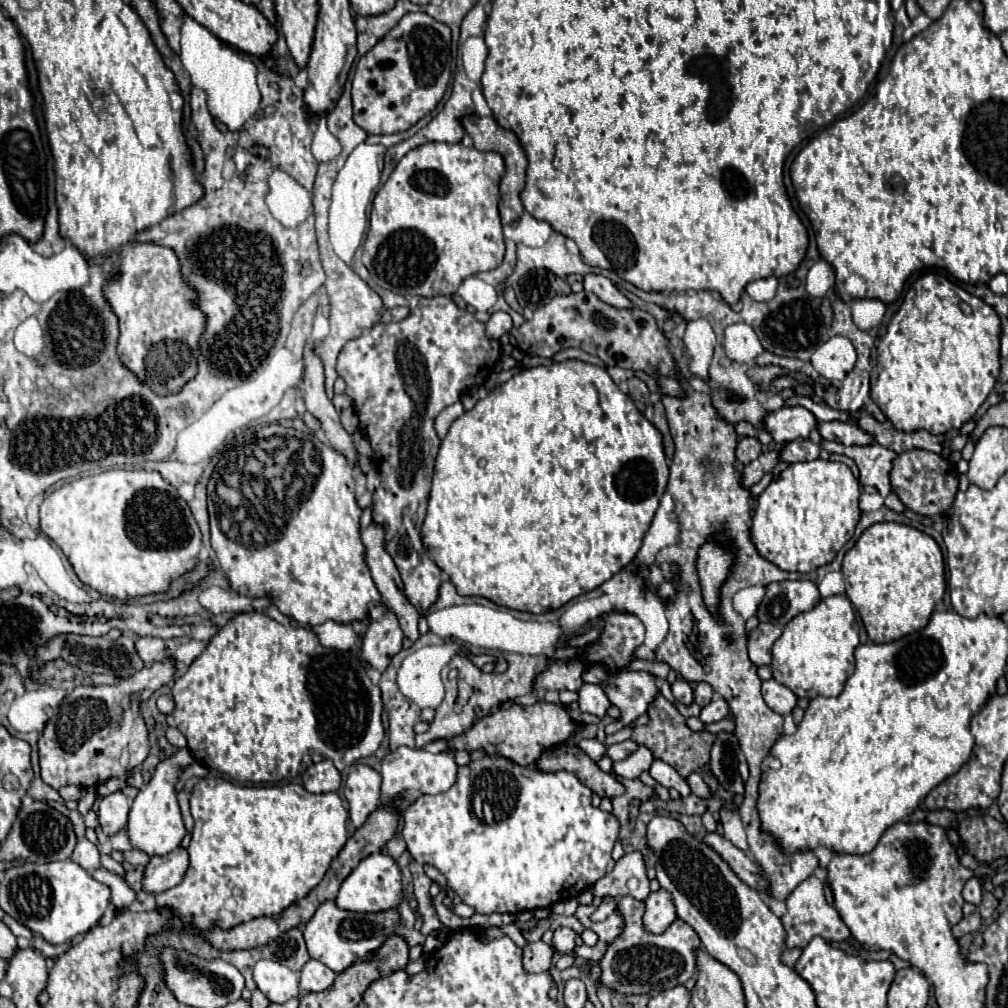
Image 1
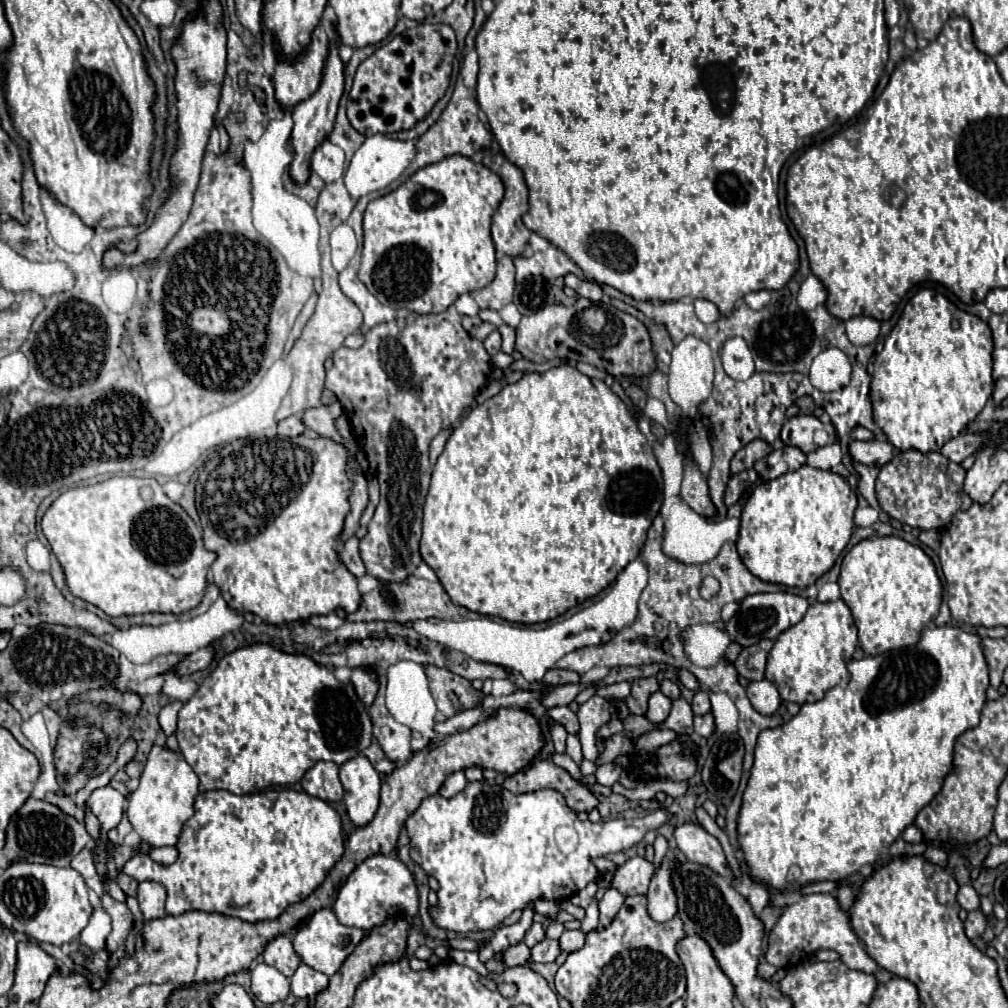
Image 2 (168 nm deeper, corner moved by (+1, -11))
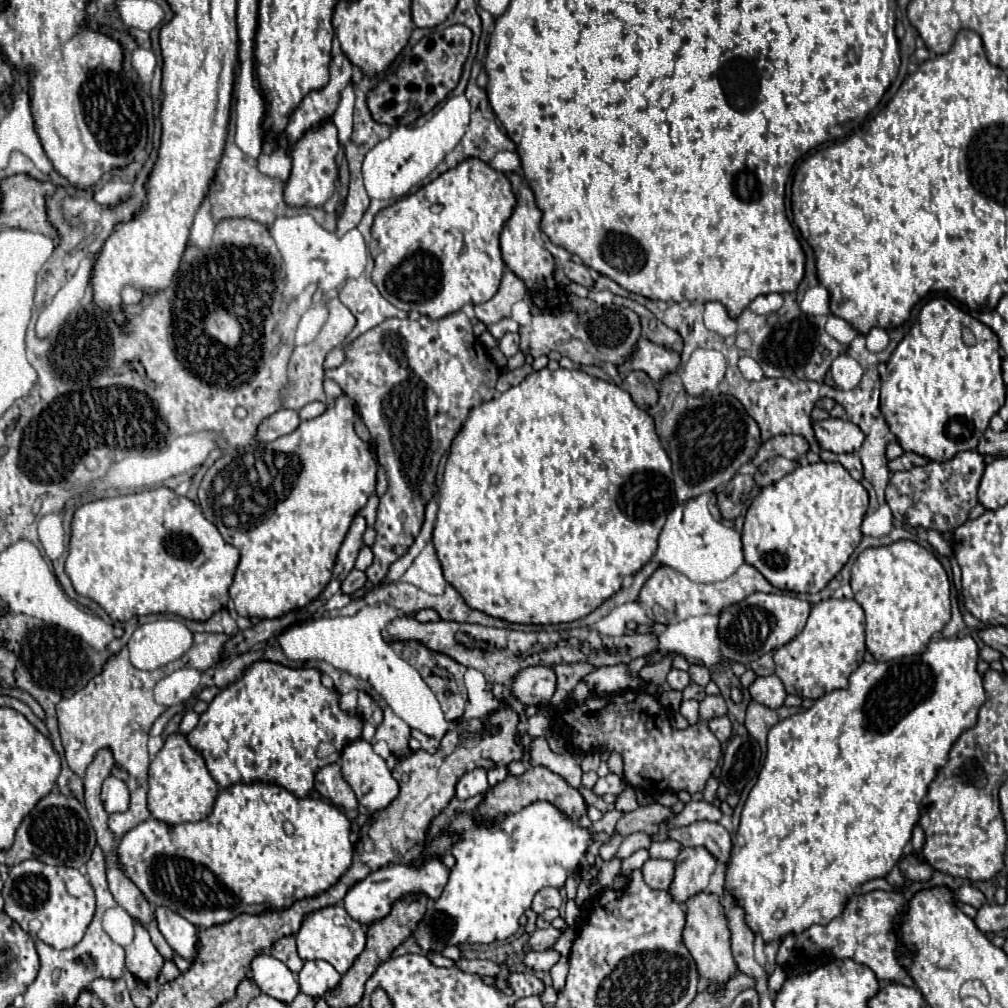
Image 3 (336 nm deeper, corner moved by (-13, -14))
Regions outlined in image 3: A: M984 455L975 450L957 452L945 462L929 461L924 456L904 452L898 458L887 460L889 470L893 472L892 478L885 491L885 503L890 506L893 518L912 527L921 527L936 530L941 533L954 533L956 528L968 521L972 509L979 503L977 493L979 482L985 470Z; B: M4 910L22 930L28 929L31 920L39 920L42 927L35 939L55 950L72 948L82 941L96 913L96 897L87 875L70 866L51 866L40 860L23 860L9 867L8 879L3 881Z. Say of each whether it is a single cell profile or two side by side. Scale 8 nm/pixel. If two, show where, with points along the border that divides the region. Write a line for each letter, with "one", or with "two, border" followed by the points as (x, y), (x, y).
A: two, border (928, 460), (923, 465), (893, 472)
B: one

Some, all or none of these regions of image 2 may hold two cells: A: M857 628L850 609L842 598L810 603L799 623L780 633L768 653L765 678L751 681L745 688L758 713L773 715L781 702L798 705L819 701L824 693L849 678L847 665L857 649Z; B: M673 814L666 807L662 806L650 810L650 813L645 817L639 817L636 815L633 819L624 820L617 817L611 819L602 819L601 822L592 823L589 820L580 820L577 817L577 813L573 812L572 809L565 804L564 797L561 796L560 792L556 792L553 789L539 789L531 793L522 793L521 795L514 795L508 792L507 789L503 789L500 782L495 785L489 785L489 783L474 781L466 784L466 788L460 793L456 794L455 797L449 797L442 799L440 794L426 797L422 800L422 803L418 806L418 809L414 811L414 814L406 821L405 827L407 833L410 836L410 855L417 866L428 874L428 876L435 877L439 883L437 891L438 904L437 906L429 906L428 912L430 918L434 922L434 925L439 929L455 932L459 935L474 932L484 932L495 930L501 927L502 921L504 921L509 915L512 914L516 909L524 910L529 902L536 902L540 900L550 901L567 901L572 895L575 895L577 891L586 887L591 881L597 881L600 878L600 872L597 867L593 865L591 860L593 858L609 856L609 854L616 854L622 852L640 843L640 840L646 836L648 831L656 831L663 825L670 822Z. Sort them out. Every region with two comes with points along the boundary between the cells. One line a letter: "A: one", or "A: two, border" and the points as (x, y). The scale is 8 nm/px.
A: two, border (764, 678), (767, 678), (775, 686), (782, 701)
B: one

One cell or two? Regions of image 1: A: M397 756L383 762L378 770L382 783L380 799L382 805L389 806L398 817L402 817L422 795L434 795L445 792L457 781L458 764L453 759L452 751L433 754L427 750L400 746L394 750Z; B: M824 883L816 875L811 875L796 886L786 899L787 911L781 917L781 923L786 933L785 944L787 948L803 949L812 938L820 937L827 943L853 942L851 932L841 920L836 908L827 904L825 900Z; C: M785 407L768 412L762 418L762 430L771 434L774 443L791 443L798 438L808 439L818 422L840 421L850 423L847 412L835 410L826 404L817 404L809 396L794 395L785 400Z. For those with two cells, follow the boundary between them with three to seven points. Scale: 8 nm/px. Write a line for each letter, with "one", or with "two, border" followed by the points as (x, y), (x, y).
A: one
B: one
C: two, border (785, 407), (802, 405), (818, 421)

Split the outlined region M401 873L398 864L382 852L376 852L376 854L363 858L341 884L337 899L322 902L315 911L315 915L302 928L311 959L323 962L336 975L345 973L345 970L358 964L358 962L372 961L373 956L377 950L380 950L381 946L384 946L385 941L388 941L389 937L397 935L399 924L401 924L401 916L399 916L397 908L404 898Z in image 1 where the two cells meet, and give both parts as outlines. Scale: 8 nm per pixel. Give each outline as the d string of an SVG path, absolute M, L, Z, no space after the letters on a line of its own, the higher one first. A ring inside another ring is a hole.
M382 852L363 858L353 872L345 878L341 889L334 900L338 908L351 912L381 912L398 907L404 898L401 882L401 871L398 864Z
M334 901L322 902L315 915L302 928L311 959L323 962L336 975L345 973L358 962L372 961L373 956L389 937L397 935L401 916L397 907L381 912L351 912L338 908Z

